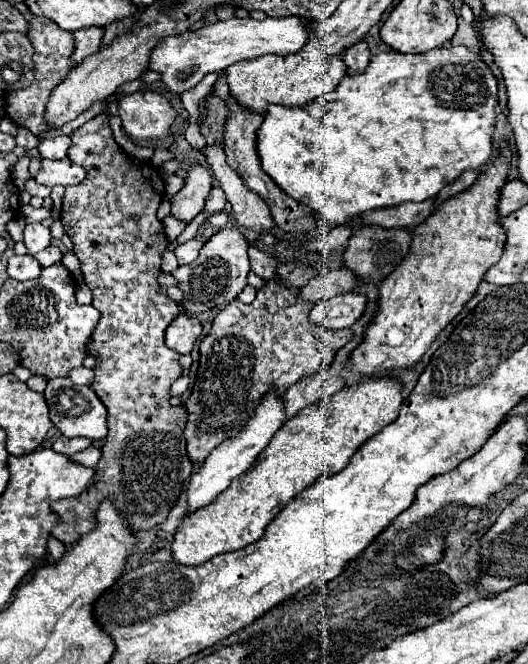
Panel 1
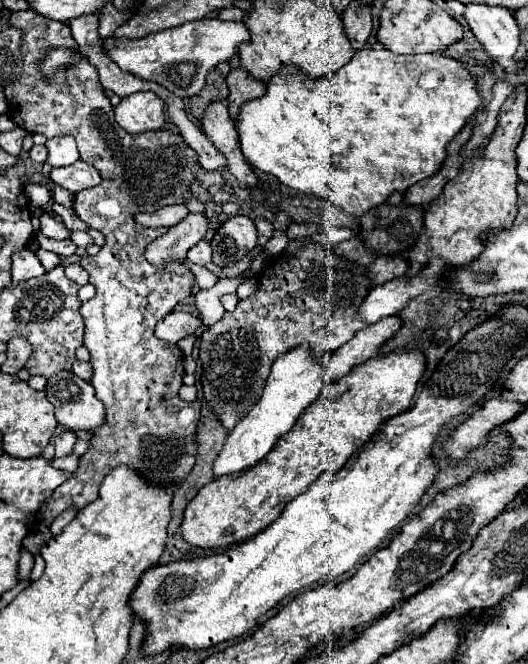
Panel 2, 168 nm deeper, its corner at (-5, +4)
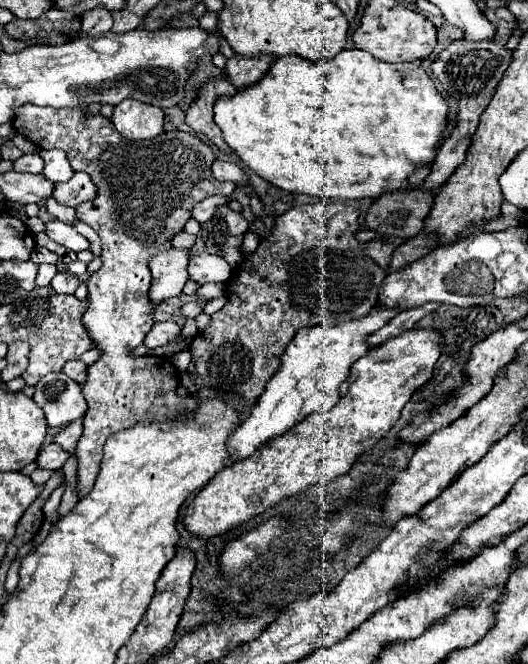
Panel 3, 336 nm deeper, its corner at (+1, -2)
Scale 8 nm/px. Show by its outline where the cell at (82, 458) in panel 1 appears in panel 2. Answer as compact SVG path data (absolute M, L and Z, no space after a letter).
M74 454L70 456L64 456L64 458L54 458L52 460L52 466L58 468L58 470L68 470L68 472L74 472L74 468L78 466L78 458Z

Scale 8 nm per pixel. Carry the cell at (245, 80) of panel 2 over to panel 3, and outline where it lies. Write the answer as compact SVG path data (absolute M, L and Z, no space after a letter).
M234 54L228 62L226 62L226 78L236 86L236 90L242 90L246 86L256 84L270 68L272 64L272 56L260 56L260 58L246 58L246 56L238 56Z

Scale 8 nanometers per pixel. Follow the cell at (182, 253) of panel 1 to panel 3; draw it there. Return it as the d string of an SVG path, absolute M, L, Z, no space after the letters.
M198 254L190 258L188 274L190 274L190 280L196 280L200 284L226 282L232 274L232 268L216 254Z

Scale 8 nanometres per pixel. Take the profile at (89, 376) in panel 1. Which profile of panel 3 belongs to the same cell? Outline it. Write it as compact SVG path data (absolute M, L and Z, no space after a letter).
M70 360L64 364L64 374L76 380L78 384L84 384L86 382L86 364L82 360Z

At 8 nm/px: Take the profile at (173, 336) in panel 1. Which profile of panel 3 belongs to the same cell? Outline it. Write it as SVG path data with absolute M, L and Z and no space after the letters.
M158 322L158 324L154 324L152 326L152 330L146 334L146 340L144 340L144 344L146 344L146 348L156 348L156 346L164 346L164 344L168 344L170 340L174 340L176 336L180 334L180 326L176 324L176 322Z

